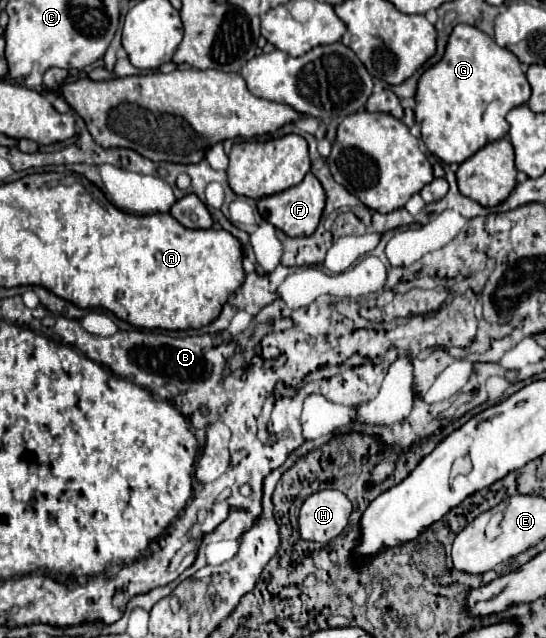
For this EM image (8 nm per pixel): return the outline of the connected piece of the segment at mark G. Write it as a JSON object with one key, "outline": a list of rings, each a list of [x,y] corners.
{"outline":[[[456,25],[446,45],[446,53],[442,61],[426,69],[418,81],[414,115],[422,133],[422,141],[426,143],[428,151],[448,165],[452,163],[460,165],[488,143],[506,137],[510,131],[506,113],[514,107],[524,105],[528,99],[530,99],[530,85],[514,53],[510,53],[504,47],[498,47],[492,37],[488,37],[486,33],[482,33],[472,25]]]}

